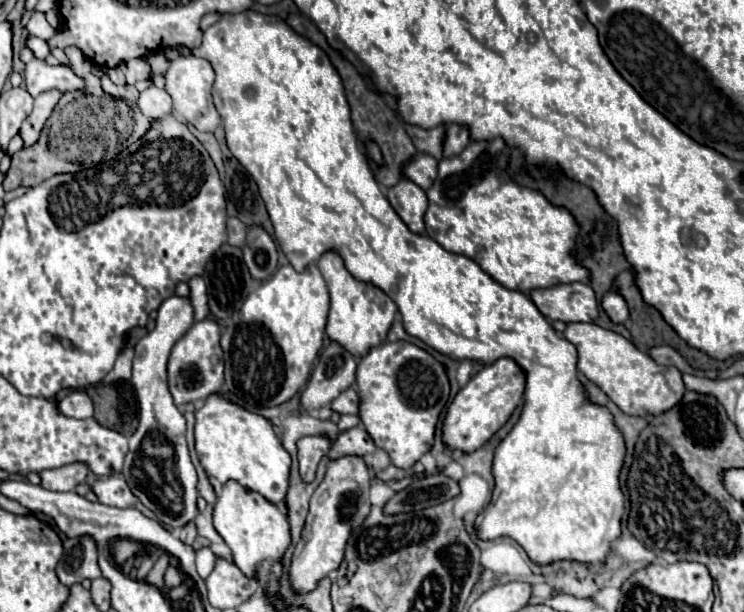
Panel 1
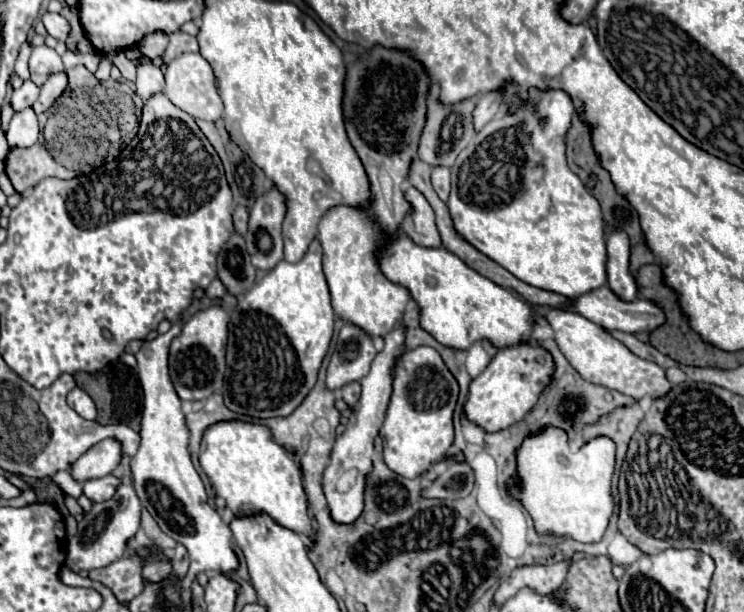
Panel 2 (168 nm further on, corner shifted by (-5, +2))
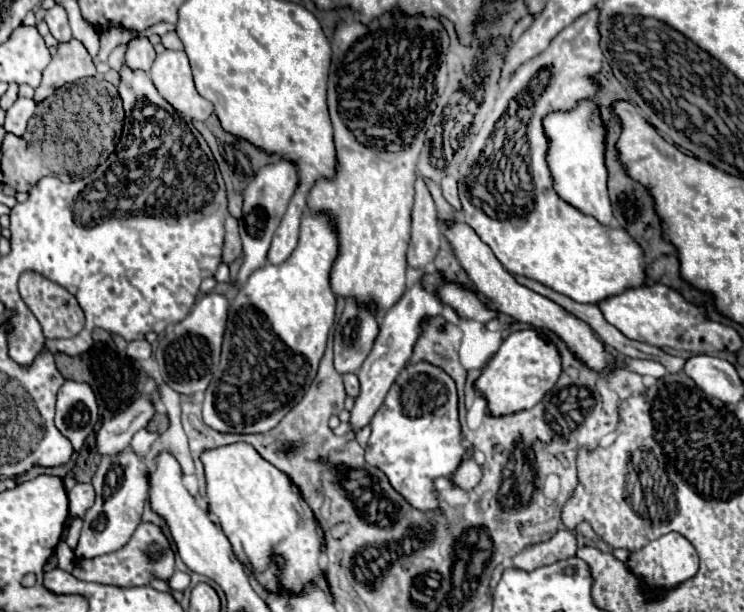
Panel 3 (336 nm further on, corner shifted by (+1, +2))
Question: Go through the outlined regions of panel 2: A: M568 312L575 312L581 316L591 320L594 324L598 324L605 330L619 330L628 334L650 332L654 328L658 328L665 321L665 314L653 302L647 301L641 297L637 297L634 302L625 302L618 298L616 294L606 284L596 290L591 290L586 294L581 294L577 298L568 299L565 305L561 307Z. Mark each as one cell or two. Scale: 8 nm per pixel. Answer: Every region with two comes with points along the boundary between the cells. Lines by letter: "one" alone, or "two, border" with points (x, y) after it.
A: one

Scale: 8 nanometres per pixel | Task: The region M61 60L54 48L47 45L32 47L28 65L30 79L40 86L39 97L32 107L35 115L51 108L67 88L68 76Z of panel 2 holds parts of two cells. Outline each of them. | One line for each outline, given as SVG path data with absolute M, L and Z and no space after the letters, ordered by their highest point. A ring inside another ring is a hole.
M47 45L32 47L28 65L31 81L41 87L51 74L64 73L66 70L61 60L54 48Z
M66 72L51 74L51 77L47 78L46 82L40 87L39 97L32 107L35 115L40 115L51 108L59 96L63 94L67 85L68 76Z

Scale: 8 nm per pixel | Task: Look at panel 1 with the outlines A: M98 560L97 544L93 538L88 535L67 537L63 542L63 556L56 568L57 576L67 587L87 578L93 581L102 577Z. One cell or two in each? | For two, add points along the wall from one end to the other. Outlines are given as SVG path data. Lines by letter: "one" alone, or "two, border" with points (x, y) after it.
A: one

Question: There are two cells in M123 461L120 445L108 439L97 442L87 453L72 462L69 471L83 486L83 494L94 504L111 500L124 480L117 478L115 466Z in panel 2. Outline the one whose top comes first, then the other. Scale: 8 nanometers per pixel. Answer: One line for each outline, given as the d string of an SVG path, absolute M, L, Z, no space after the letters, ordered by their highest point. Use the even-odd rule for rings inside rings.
M112 439L102 440L71 463L70 475L83 485L87 480L102 478L117 472L115 466L119 464L119 460L124 460L119 443Z
M111 473L102 478L87 480L82 485L83 494L94 504L111 500L119 489L119 485L124 483L124 480L117 478L117 475L117 473Z

